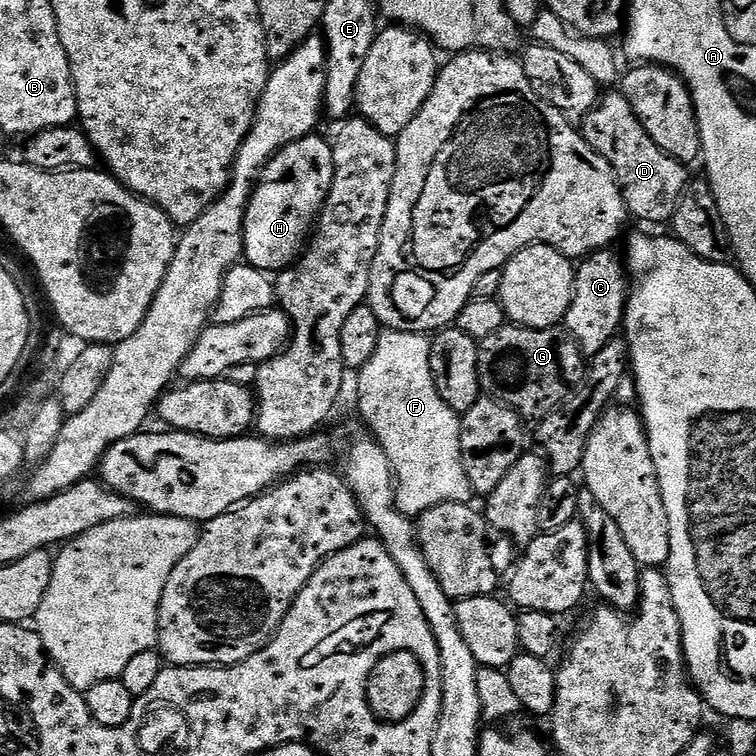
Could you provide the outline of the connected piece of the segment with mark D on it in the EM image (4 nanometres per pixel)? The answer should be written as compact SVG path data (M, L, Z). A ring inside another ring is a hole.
M612 90L609 96L608 93L601 95L596 107L583 117L582 135L590 147L598 154L602 154L602 158L606 158L606 162L610 162L616 175L616 181L619 182L624 195L629 217L636 219L637 216L638 219L645 220L648 224L667 225L671 221L674 210L678 210L678 202L682 198L682 194L688 189L689 169L670 154L666 154L666 150L662 150L662 146L658 146L654 142L654 138L650 138L650 134L646 134L642 122L638 122L638 118L634 114L630 102L626 102L626 98L619 90Z

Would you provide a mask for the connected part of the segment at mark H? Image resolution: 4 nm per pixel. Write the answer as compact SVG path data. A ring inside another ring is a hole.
M320 134L290 142L290 146L276 152L252 189L244 219L243 259L269 274L291 268L309 243L310 233L320 218L333 182L332 145Z

